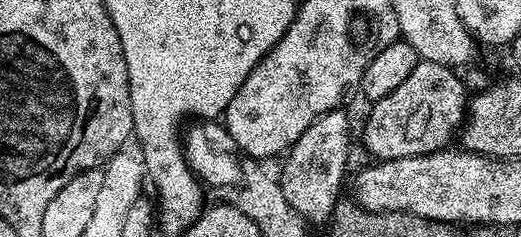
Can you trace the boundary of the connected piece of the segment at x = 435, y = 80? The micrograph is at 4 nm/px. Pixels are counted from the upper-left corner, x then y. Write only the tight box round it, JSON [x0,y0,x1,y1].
[363,59,469,161]

